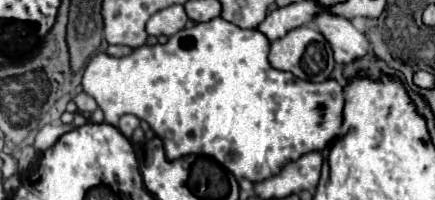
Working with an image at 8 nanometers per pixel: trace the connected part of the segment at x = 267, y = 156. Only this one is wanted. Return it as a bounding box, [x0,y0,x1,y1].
[82,16,344,184]

